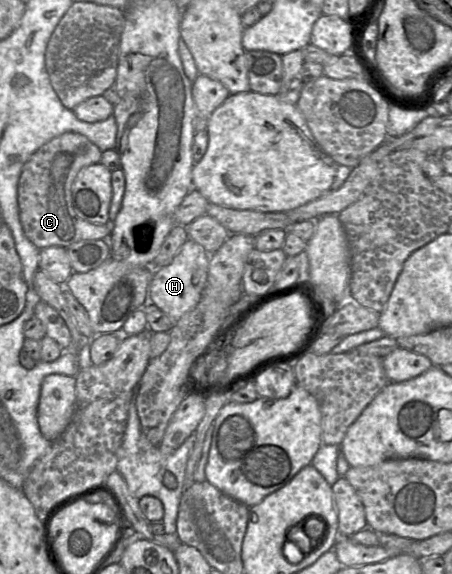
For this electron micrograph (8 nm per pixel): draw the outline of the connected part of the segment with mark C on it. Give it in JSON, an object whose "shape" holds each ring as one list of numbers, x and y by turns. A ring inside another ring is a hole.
{"shape":[[65,132,35,151,24,163,18,183,18,205,26,237,40,250,51,246,67,248,83,240,108,240,110,225,95,225,80,218,72,203,72,185,85,167,100,163,102,151,87,137]]}

